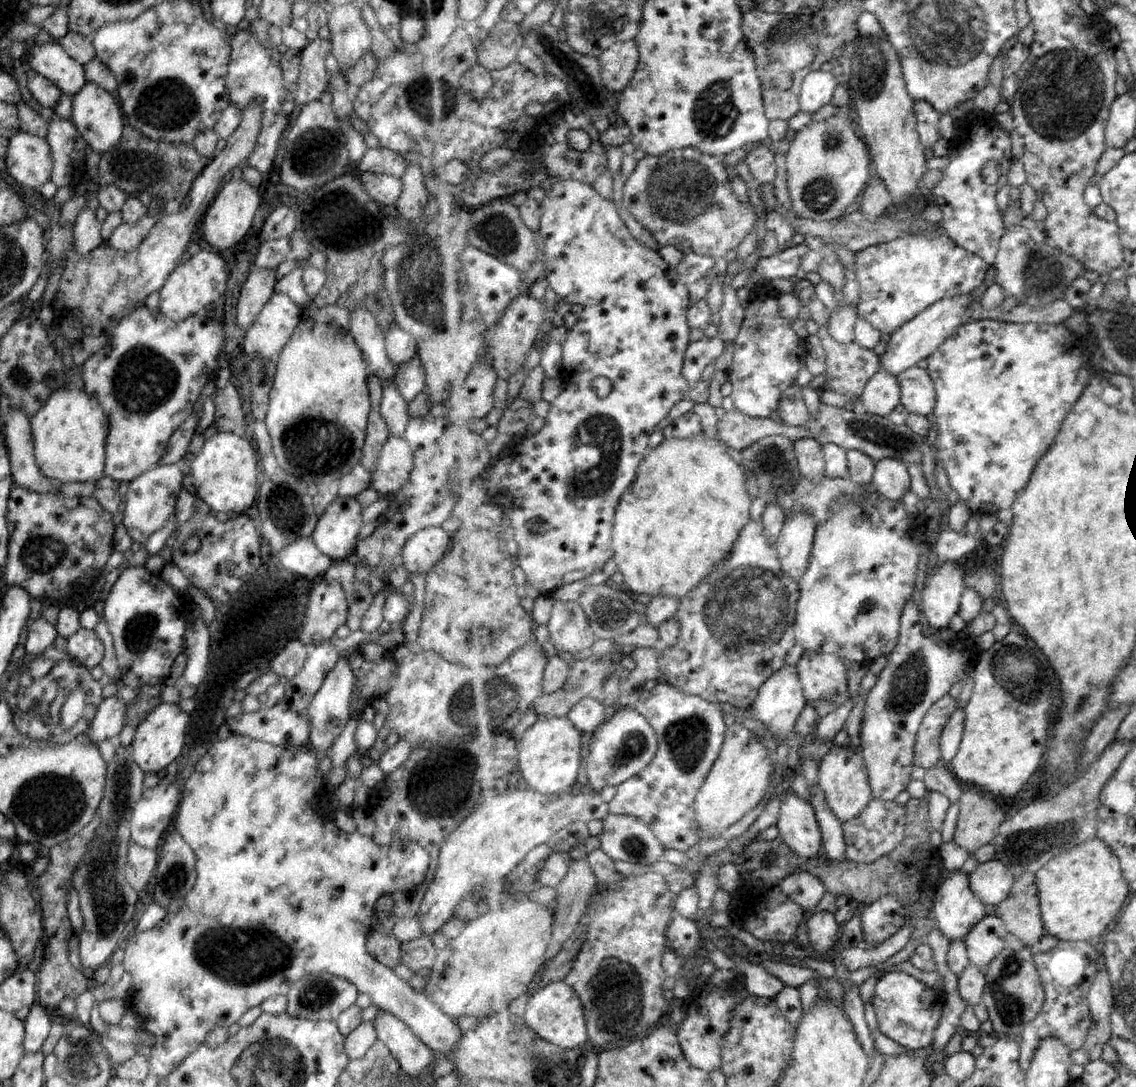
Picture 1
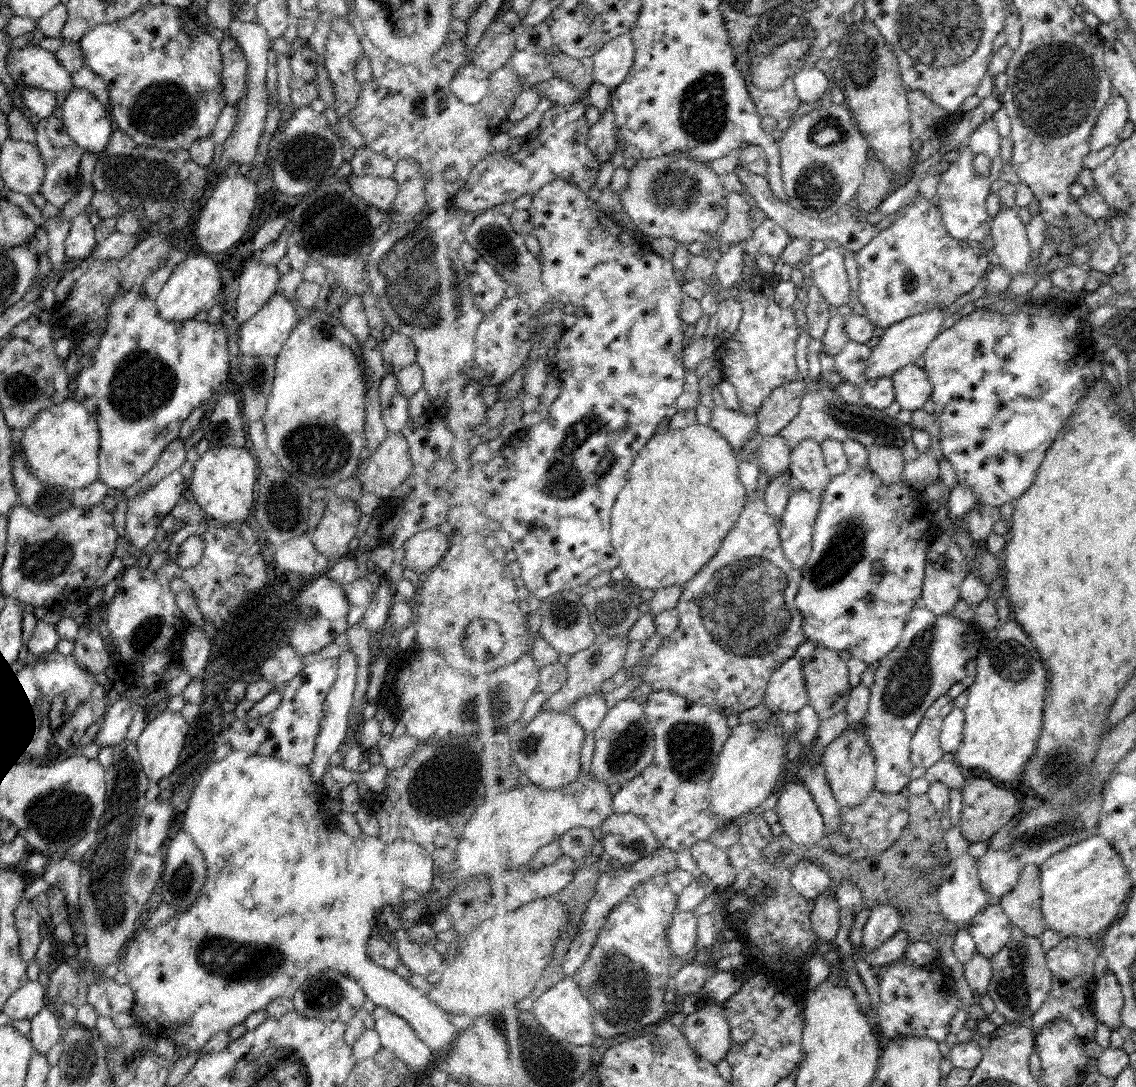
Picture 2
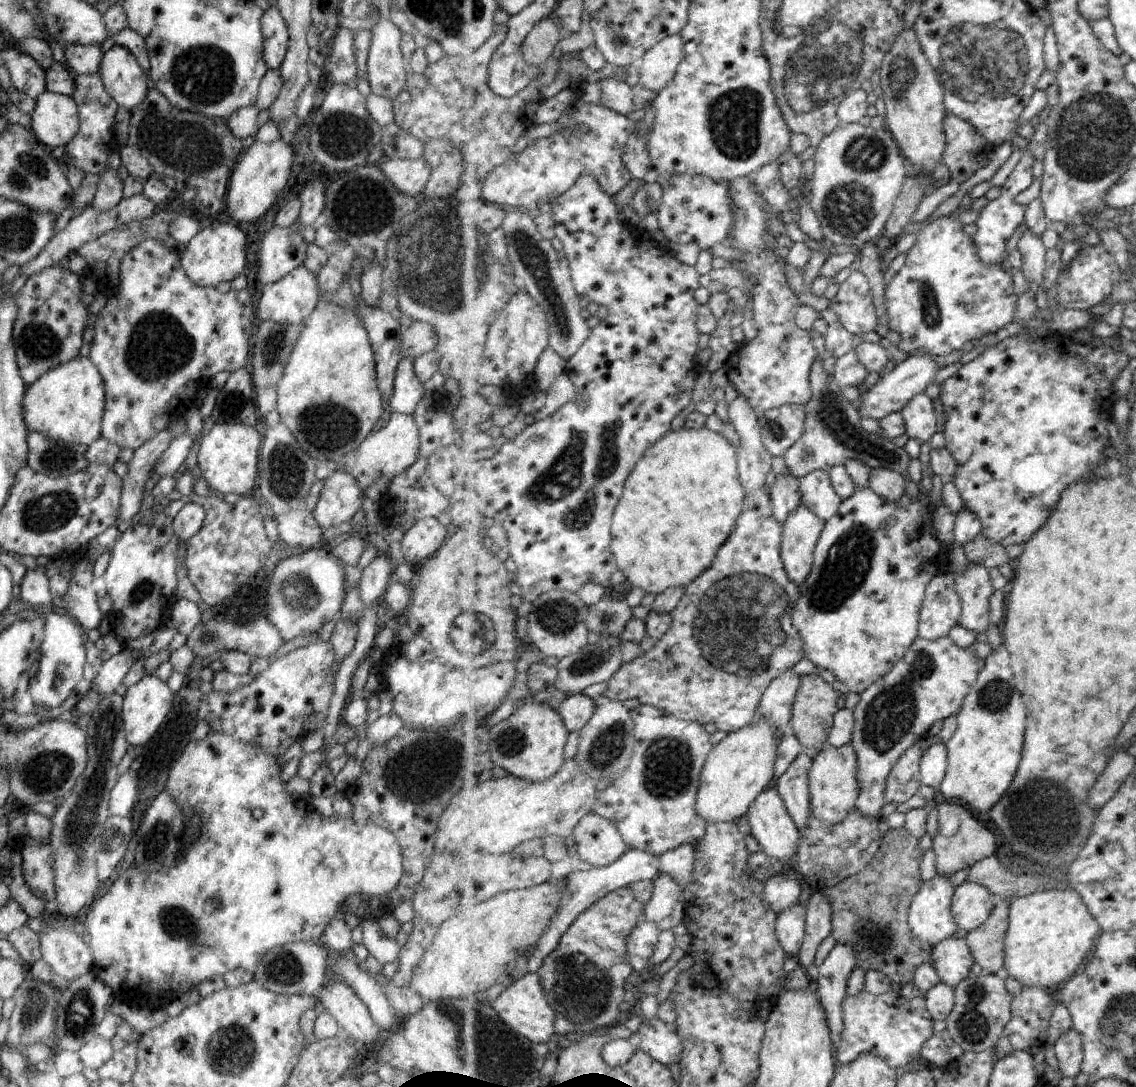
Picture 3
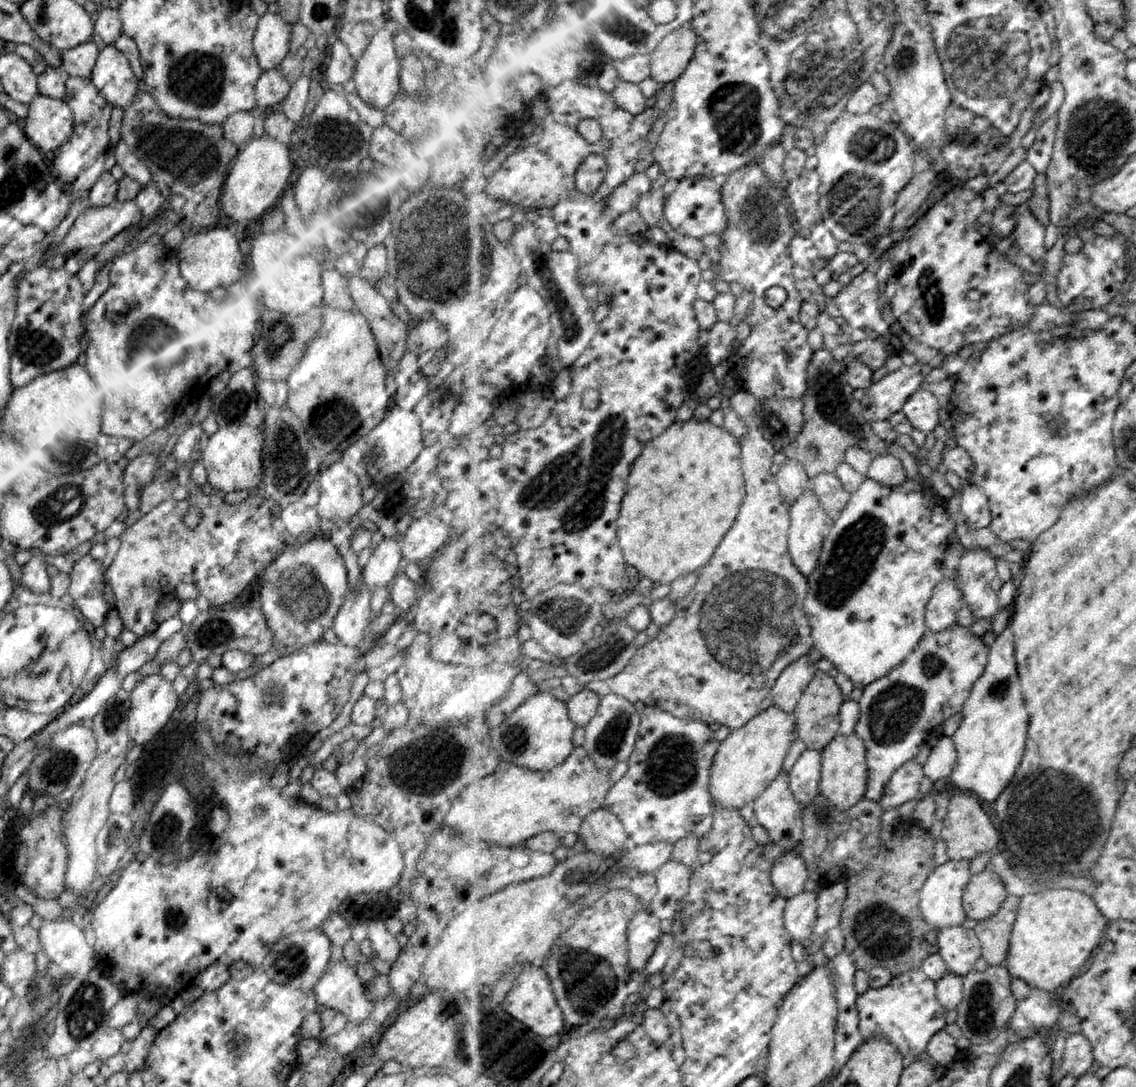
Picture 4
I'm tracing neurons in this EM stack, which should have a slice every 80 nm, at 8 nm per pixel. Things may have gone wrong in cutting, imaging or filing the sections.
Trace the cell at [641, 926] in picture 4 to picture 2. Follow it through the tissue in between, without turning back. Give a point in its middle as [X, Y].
[683, 932]

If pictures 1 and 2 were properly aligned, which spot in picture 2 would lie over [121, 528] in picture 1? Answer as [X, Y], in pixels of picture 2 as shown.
[120, 535]

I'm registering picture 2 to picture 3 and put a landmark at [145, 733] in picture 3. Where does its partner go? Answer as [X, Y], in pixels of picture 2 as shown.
[164, 770]

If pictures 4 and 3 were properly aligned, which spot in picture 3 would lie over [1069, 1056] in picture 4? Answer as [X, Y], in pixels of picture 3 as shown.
[1064, 1060]

